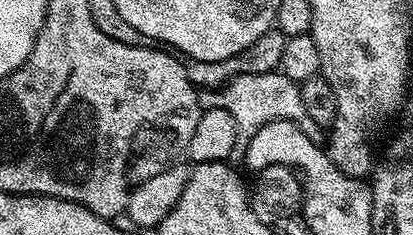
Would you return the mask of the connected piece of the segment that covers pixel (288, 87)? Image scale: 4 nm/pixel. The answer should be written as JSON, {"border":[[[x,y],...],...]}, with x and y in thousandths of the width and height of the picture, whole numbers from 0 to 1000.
{"border":[[[666,298],[649,315],[610,315],[608,323],[571,323],[535,379],[535,391],[533,455],[562,485],[562,502],[569,506],[579,617],[603,613],[605,587],[620,570],[620,553],[630,553],[630,536],[661,511],[707,519],[717,536],[726,536],[726,553],[736,553],[736,570],[746,570],[746,587],[755,587],[755,604],[782,609],[785,549],[765,536],[765,519],[755,519],[755,502],[746,502],[746,485],[736,468],[736,434],[726,434],[724,362],[707,353],[676,302]]]}

